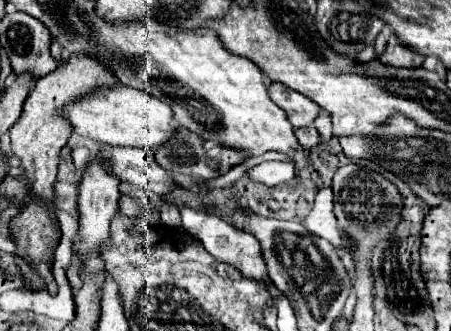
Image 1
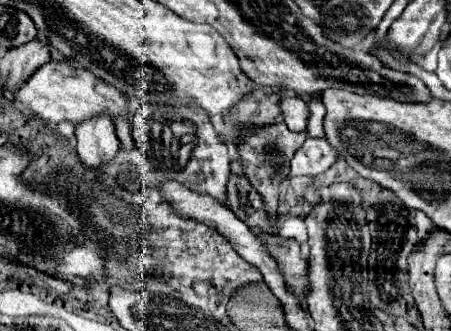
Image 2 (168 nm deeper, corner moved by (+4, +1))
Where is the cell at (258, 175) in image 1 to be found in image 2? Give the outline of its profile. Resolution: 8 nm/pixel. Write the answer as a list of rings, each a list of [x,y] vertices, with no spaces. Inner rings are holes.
[[[308,137],[300,151],[292,159],[290,177],[298,175],[320,175],[338,161],[338,153],[326,139]]]

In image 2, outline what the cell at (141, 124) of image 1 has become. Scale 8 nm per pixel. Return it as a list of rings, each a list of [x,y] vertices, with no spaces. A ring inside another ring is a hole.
[[[48,61],[40,69],[32,73],[32,77],[14,91],[12,95],[14,101],[22,103],[26,109],[30,109],[34,115],[42,117],[46,123],[56,125],[58,121],[72,121],[80,123],[88,117],[100,115],[100,113],[110,113],[112,119],[116,119],[122,113],[128,113],[128,121],[132,123],[132,113],[130,113],[130,101],[120,95],[118,89],[112,85],[106,85],[100,81],[94,73],[86,69],[72,69],[68,63],[58,63],[58,61]]]

